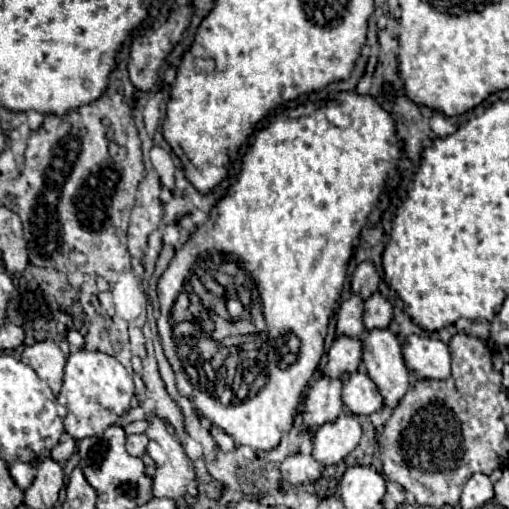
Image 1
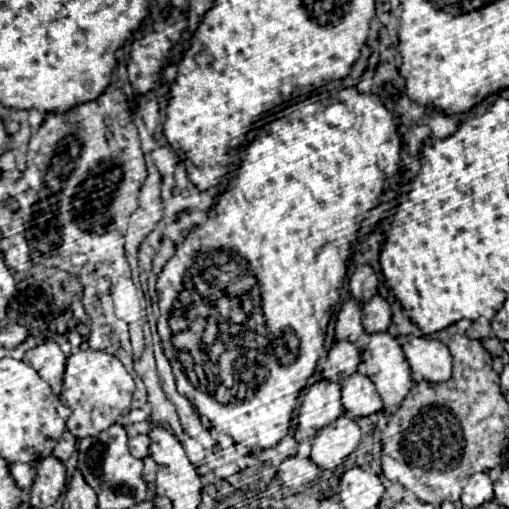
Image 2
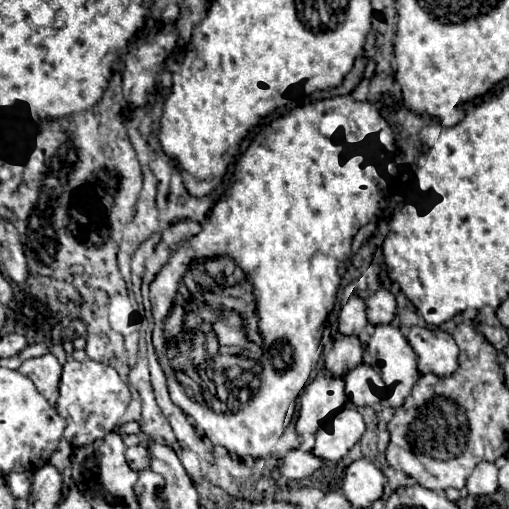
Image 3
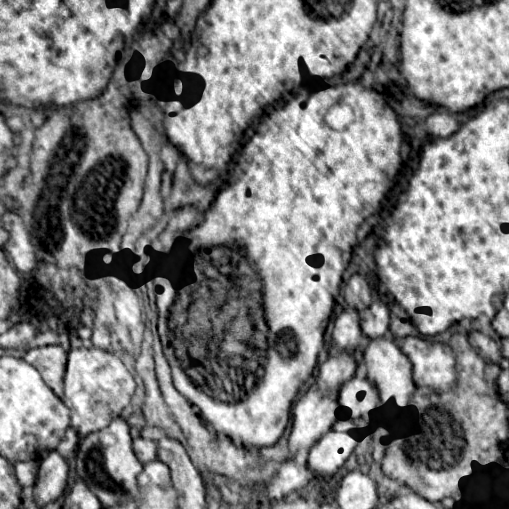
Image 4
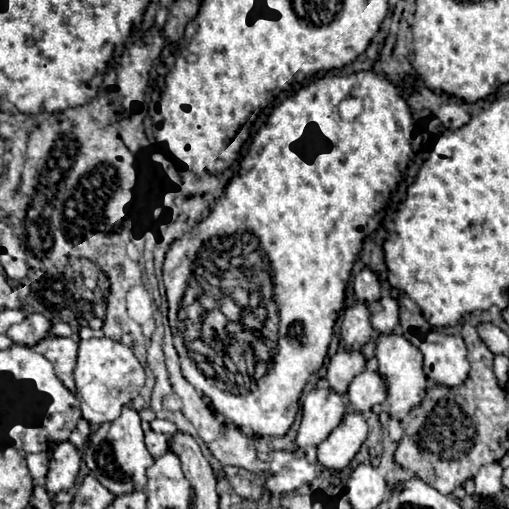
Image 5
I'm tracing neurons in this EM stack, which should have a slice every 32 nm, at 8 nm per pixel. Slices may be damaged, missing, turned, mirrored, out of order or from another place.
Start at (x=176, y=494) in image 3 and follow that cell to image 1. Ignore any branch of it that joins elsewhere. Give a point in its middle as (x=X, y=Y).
(x=175, y=479)

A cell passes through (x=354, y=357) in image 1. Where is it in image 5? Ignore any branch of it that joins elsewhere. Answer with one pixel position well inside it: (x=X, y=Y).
(x=347, y=366)

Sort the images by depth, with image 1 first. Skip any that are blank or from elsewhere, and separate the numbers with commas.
1, 2, 3, 4, 5

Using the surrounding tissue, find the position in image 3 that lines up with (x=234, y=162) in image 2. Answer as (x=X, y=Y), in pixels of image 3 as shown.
(x=229, y=172)

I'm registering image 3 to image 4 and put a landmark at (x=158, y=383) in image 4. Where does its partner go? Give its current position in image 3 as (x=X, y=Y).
(x=153, y=393)

